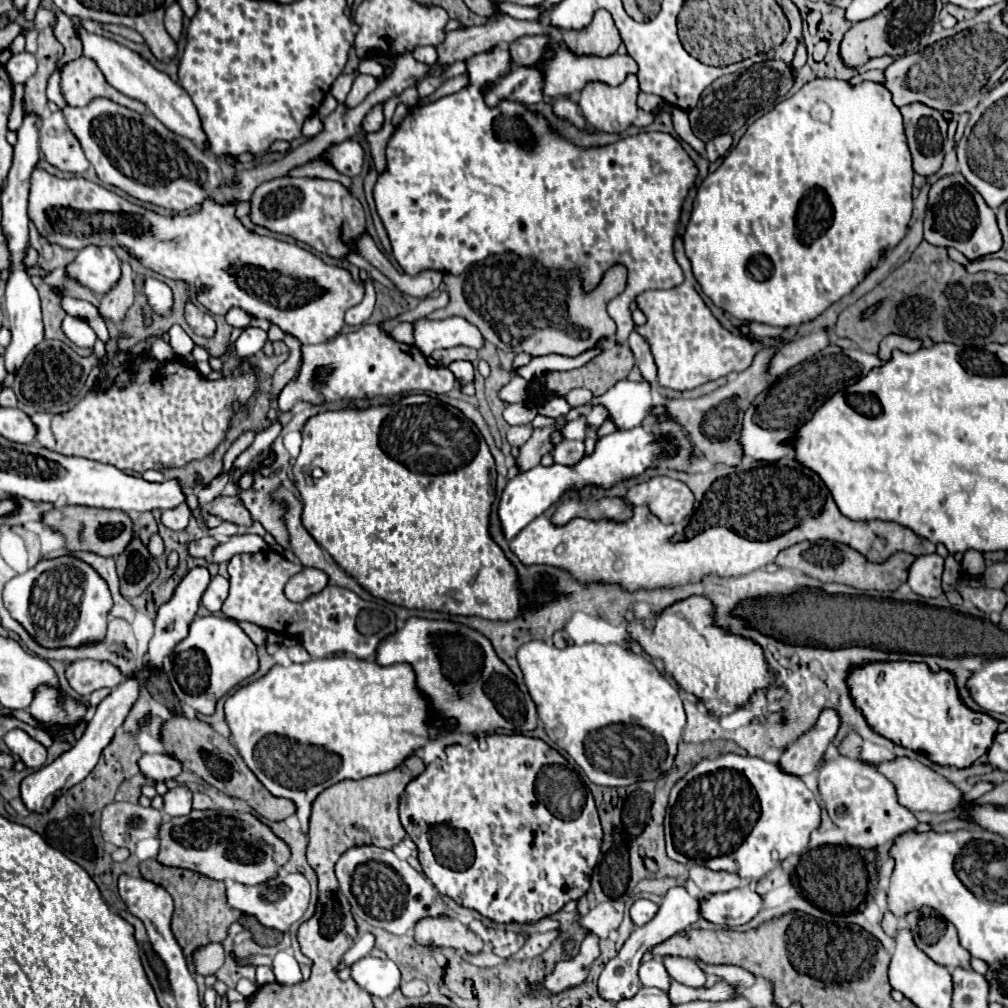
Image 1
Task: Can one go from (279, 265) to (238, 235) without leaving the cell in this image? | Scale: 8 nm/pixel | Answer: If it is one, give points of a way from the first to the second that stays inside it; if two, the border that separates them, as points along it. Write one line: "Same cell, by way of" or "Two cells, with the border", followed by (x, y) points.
Same cell, by way of (273, 254)

